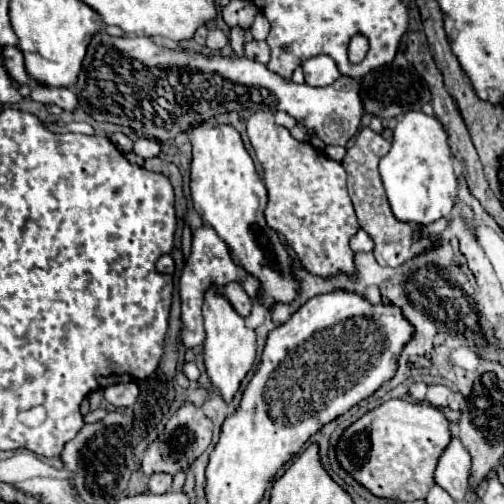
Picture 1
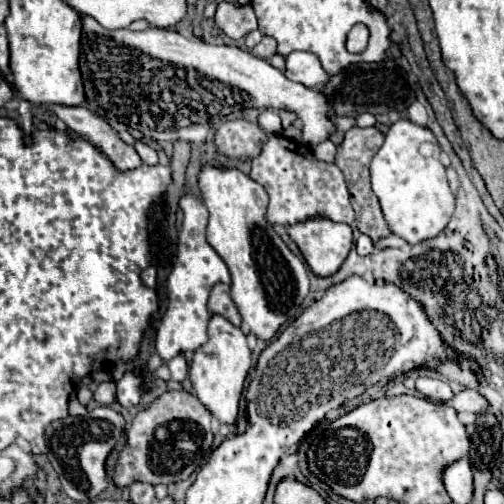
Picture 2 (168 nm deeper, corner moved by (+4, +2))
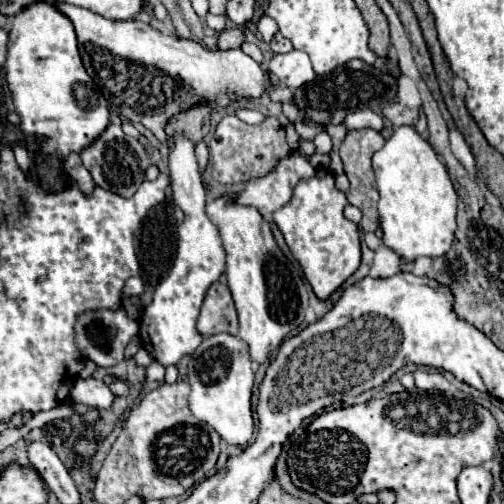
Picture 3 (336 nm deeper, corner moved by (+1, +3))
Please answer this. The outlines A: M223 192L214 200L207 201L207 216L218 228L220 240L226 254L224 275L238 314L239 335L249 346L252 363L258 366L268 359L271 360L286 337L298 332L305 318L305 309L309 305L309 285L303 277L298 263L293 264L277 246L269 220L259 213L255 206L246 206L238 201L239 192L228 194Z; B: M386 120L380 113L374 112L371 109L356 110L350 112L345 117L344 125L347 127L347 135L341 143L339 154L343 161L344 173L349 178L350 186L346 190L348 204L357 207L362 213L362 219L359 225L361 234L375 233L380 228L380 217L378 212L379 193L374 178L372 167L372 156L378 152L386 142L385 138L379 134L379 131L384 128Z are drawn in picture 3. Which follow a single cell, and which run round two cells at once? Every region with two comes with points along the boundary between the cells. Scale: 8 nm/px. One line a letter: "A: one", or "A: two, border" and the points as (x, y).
A: one
B: two, border (348, 131), (363, 127), (370, 127), (378, 131)

